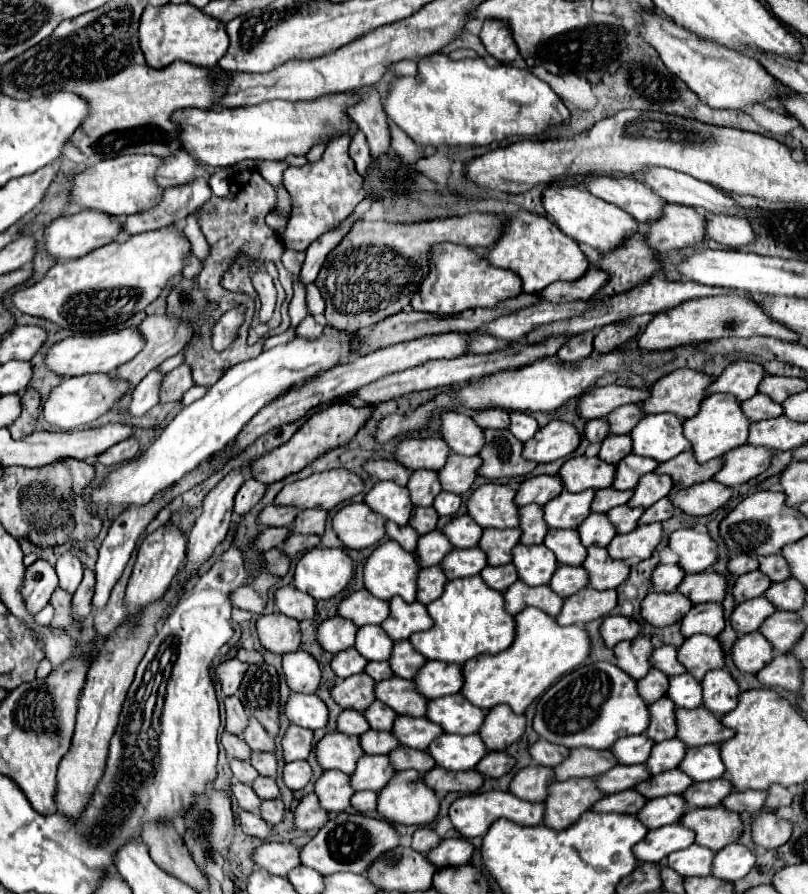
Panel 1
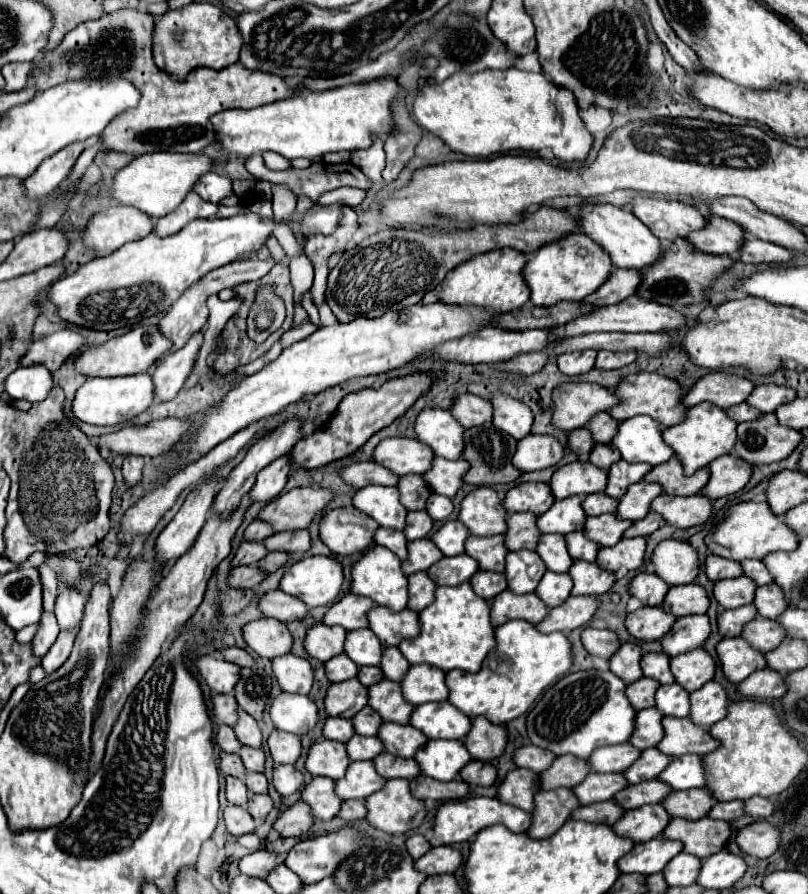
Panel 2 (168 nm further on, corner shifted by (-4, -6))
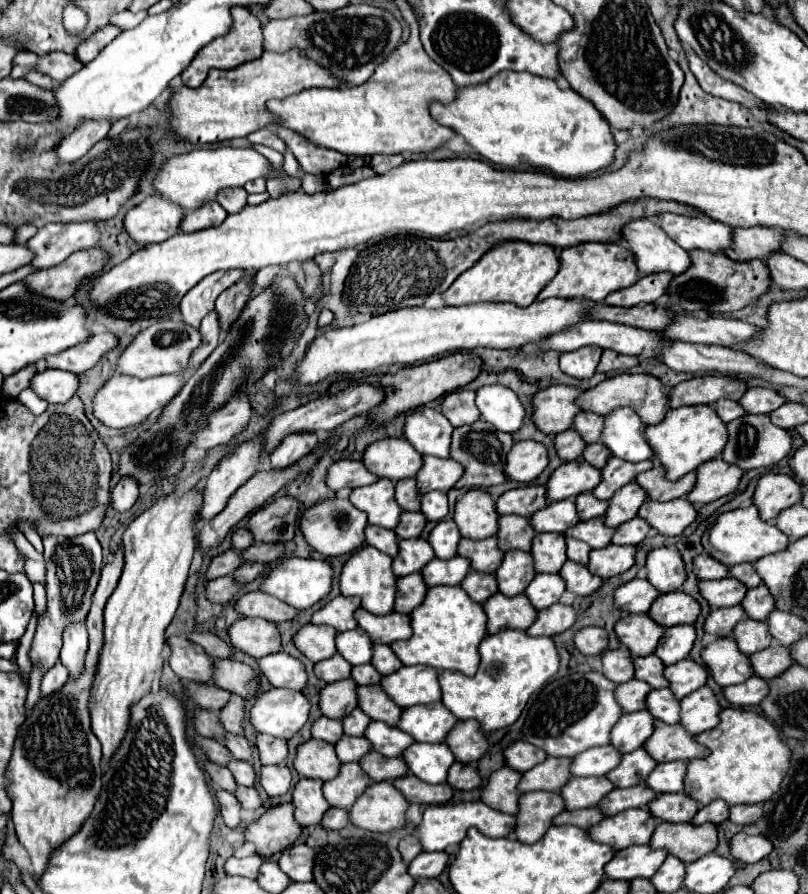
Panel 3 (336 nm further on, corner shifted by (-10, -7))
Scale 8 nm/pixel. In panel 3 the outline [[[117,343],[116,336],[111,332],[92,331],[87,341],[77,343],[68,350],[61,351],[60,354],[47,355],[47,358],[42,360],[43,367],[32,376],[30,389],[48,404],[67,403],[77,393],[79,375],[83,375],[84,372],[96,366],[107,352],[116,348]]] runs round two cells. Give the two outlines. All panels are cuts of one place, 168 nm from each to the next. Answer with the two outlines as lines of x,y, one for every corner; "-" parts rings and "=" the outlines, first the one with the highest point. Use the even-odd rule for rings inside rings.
94,330
87,341
77,343
60,354
47,355
47,358
42,360
42,365
47,369
62,369
77,376
83,375
96,366
107,352
114,350
117,343
113,333
=
39,368
32,376
30,389
48,404
67,403
79,386
79,376
62,369

